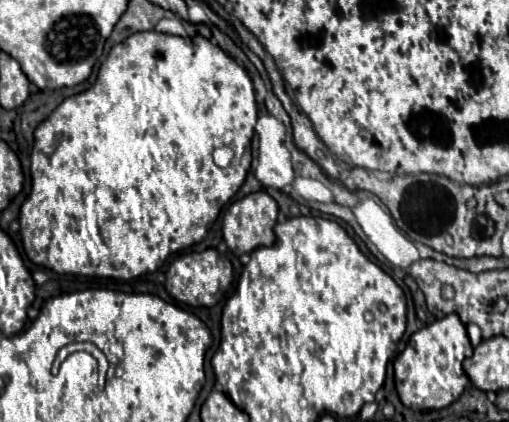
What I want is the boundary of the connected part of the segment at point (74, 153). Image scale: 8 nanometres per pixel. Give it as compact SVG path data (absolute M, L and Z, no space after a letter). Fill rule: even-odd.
M156 30L138 32L116 44L106 62L100 66L98 80L90 88L90 92L80 92L66 98L34 132L34 150L32 150L32 192L20 208L20 234L26 256L44 268L50 268L58 274L80 274L80 276L100 276L100 278L116 278L116 280L132 280L146 272L156 272L168 256L202 242L208 234L208 228L218 218L222 206L232 200L232 196L240 190L250 170L252 148L250 140L254 134L254 124L258 120L258 104L256 92L248 72L238 66L222 48L206 40L204 36L182 38L170 36ZM218 146L232 146L236 152L228 170L218 170L212 160L212 152Z

